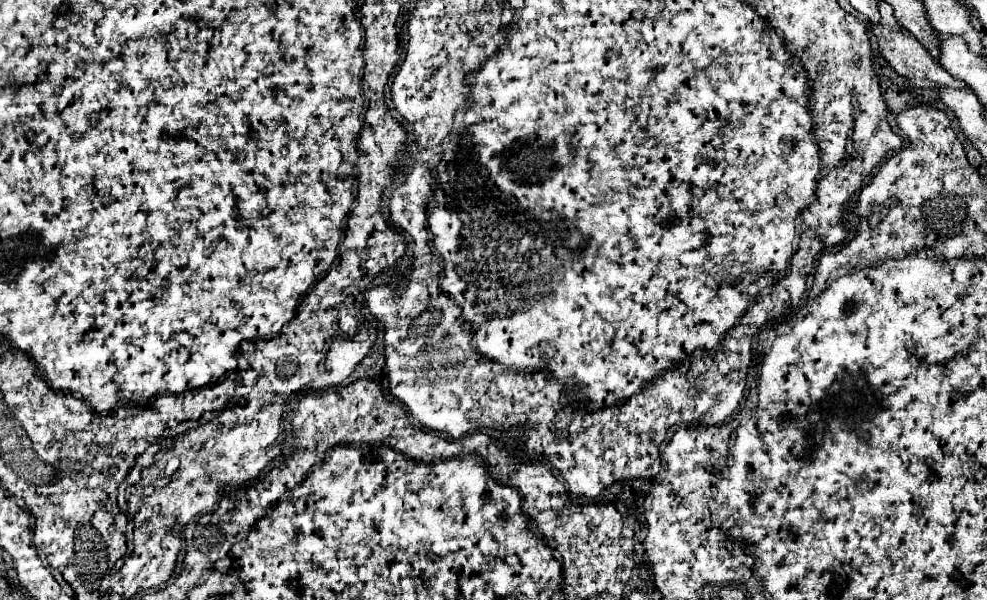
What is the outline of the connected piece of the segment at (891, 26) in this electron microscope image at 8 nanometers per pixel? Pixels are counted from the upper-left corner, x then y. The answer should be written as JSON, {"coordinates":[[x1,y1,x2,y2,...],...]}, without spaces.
{"coordinates":[[879,1,879,13,881,13,881,21,877,25,873,25,873,33,879,41,879,49,881,55,887,59,887,63,903,77,907,77,909,81,913,81,917,87,931,87,931,89,939,89,939,87,955,87,955,89,969,89,963,81,957,81,953,75,949,75,933,57,931,53,915,39,915,35,911,35,907,29,899,27,895,15,893,15,893,7,885,1]]}

